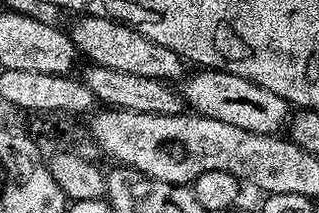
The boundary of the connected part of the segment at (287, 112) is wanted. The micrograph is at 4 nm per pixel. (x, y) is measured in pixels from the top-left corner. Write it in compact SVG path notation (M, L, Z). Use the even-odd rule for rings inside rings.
M199 68L188 77L180 85L182 99L200 117L220 119L220 123L232 123L232 127L244 127L244 131L253 133L277 134L281 130L278 128L281 125L283 128L291 116L291 106L283 97L276 95L276 91L268 91L268 87L260 87L240 75Z

